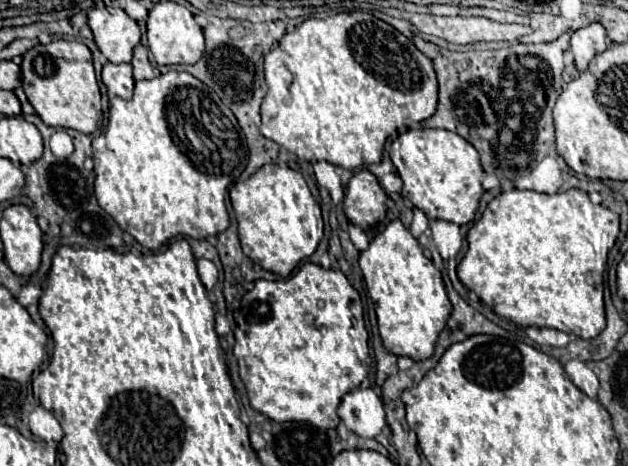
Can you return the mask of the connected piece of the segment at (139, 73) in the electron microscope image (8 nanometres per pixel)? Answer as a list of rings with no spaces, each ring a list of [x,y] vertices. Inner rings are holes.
[[[137,45],[133,49],[133,79],[141,81],[141,79],[153,79],[155,77],[155,69],[151,67],[149,59],[147,59],[147,49],[143,45]]]

